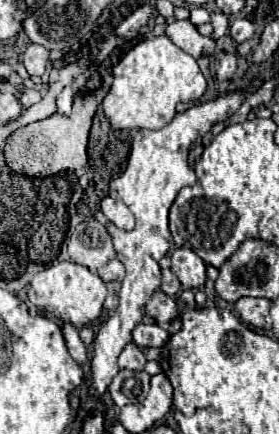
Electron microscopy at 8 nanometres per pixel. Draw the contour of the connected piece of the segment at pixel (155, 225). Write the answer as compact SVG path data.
M228 94L220 96L212 102L198 104L182 114L176 114L170 124L158 130L138 130L132 138L132 150L128 158L126 169L113 180L114 187L122 201L133 211L135 217L134 230L118 230L116 226L107 222L108 232L114 240L114 248L118 252L118 260L126 268L126 278L122 280L120 290L120 304L116 312L102 324L94 338L94 358L92 358L92 374L90 374L90 388L88 392L94 398L100 398L112 378L118 374L118 356L126 344L132 342L132 330L142 322L146 316L144 306L152 298L152 294L160 288L160 266L158 260L170 250L170 230L168 230L168 210L184 186L196 184L196 174L188 166L188 150L206 134L218 118L230 118L240 104L244 102L244 94Z

